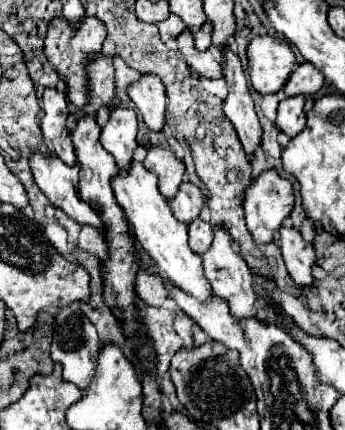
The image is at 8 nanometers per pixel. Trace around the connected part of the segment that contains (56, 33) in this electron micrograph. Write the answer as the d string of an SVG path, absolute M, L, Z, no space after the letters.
M56 17L56 21L52 21L52 25L48 25L48 33L46 33L46 41L44 41L44 53L46 53L48 61L56 67L60 77L68 81L68 99L76 107L84 107L84 103L86 103L84 61L88 55L94 55L102 49L104 37L106 37L104 23L96 17L84 17L84 21L80 21L80 25L72 25L72 23L64 21L64 17Z

